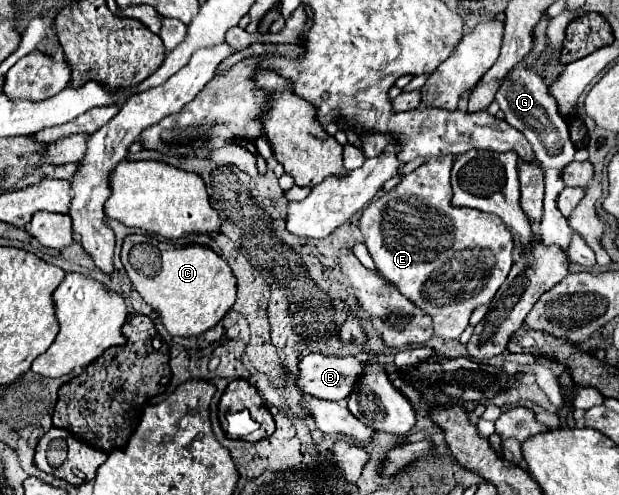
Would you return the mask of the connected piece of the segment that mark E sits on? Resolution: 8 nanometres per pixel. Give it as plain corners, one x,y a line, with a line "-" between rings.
430,157
428,163
418,167
414,173
404,175
392,191
386,191
364,209
360,217
360,231
378,271
390,279
404,297
434,319
434,333
444,339
458,339
466,329
472,311
478,305
492,301
502,281
508,277
514,243
512,233
508,233
500,217
452,205
450,169
452,157

